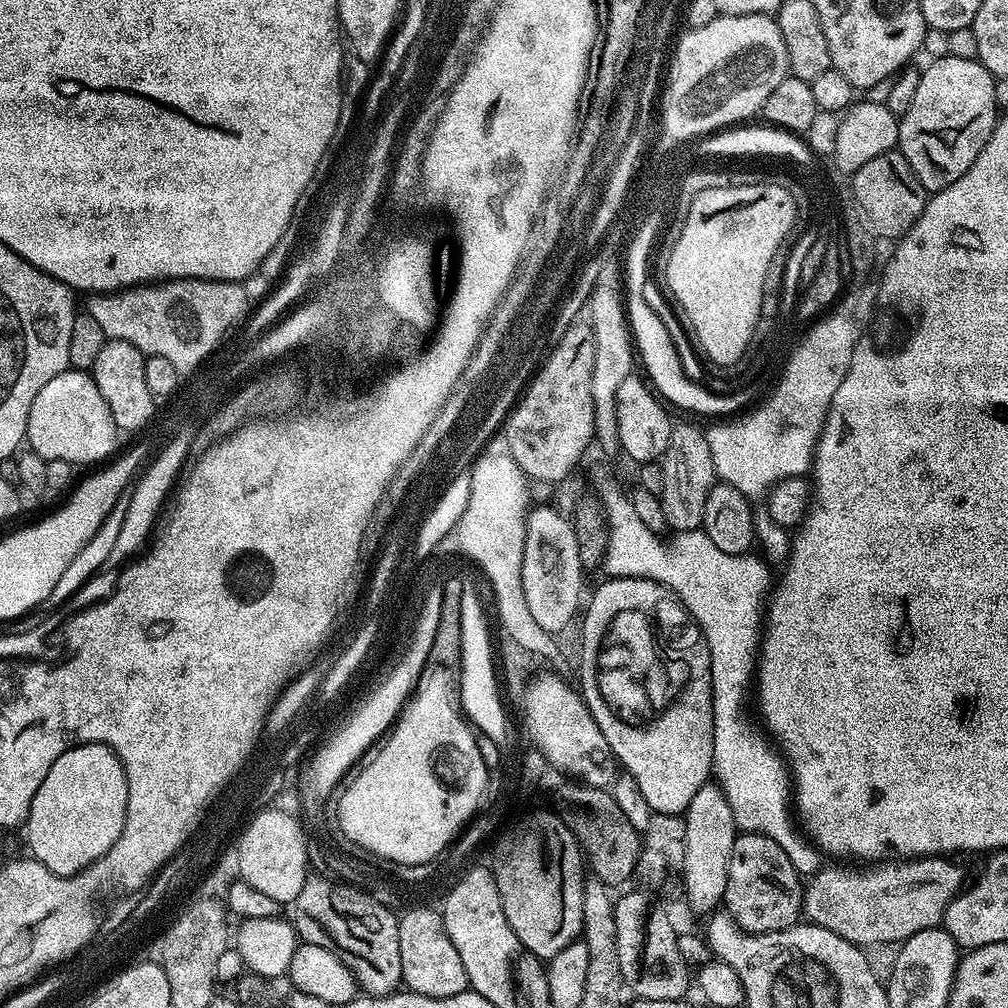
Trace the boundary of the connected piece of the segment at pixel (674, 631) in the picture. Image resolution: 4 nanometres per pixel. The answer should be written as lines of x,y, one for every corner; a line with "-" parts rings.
617,576
615,578
605,579
605,584
600,584
596,588
596,593
592,596
592,601
587,601
586,607
582,612
582,620
584,616
584,641
580,644
580,684
578,683
578,691
584,698
584,705
590,710
590,714
594,718
594,722
598,722
598,730
602,730
602,734
606,738
606,742
610,746
610,750
616,755
617,761
622,765
623,771
627,775
632,776
637,784
638,790
642,792
646,802
652,808
653,813
661,812
662,814
679,816
686,812
690,806
690,800
694,798
698,790
702,790
704,784
709,783
710,777
713,775
712,755
714,754
714,718
712,717
712,667
710,666
710,654
708,653
708,643
704,641
704,636
700,633
700,628
693,620
692,615
684,609
680,603
680,597
672,592
669,588
665,588
663,584
659,584
657,580
643,580
640,576

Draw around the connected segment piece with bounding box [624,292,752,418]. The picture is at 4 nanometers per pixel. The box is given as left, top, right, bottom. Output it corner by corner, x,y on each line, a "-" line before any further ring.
624,292
624,305
629,333
633,338
637,357
639,361
641,358
642,364
651,378
649,378
651,385
669,405
674,404
676,407
694,414
716,416
712,418
724,418
737,413
734,411
738,409
741,411
748,406
746,404
752,396
746,390
739,389
727,393
710,392
687,378
682,366
679,365
678,354
675,353
674,346
671,345
671,339
663,328
663,323
651,313
650,306
644,301
642,293

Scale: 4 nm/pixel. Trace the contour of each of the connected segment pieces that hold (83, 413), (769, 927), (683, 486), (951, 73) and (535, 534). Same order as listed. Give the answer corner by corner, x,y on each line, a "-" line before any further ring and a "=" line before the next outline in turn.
69,370
50,378
50,382
46,382
42,390
38,390
38,398
34,398
34,406
30,406
26,444
43,460
65,460
73,466
92,464
95,460
107,461
117,451
116,436
118,437
118,429
110,414
110,406
106,406
106,398
102,398
98,386
87,371
=
756,832
739,833
733,843
723,905
744,932
770,933
799,921
803,883
786,852
772,838
=
677,423
670,434
670,442
662,457
664,486
659,496
666,522
673,533
694,532
703,525
706,500
718,482
714,457
710,455
710,442
705,429
692,424
=
947,55
933,60
920,73
918,90
910,98
910,110
899,117
898,151
910,162
925,193
935,194
958,182
996,129
998,105
994,98
996,80
979,60
=
533,507
524,521
524,557
520,577
522,578
522,590
526,590
526,602
530,606
530,615
538,621
538,626
542,626
542,630
559,634
575,616
577,619
582,608
580,576
582,576
582,569
573,521
567,515
564,517
556,508

